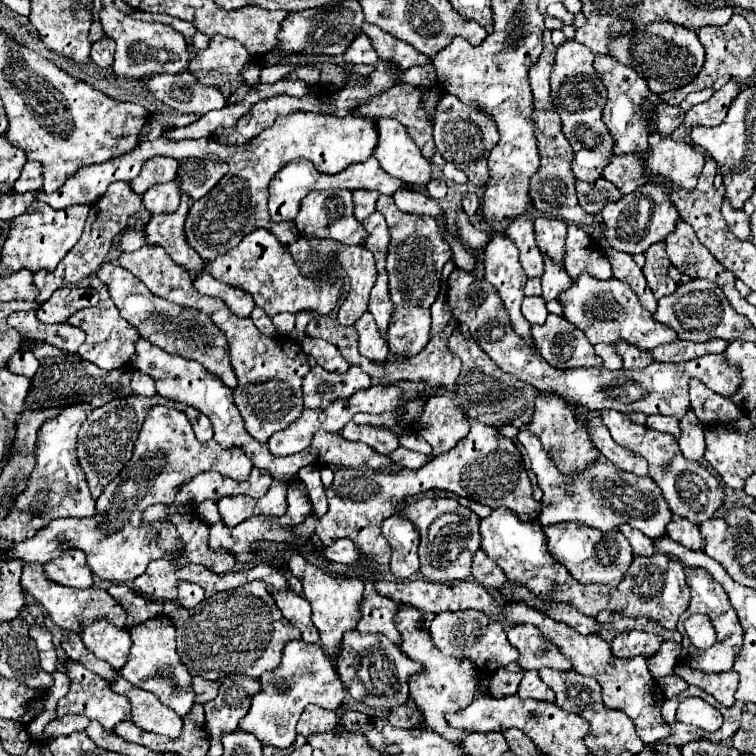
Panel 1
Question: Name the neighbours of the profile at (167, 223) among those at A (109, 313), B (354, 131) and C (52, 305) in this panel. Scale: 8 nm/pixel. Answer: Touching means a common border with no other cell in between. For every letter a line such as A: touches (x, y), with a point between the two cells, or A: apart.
A: apart
B: touches (186, 235)
C: apart

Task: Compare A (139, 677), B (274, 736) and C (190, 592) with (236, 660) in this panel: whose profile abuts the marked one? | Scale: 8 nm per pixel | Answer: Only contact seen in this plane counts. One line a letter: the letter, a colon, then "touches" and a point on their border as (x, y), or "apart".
A: touches (176, 645)
B: touches (280, 659)
C: touches (188, 607)

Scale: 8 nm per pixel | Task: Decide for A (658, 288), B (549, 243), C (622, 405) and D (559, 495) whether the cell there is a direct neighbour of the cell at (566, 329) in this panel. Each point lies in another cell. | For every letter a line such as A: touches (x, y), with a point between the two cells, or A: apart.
A: apart
B: apart
C: touches (566, 368)
D: apart

